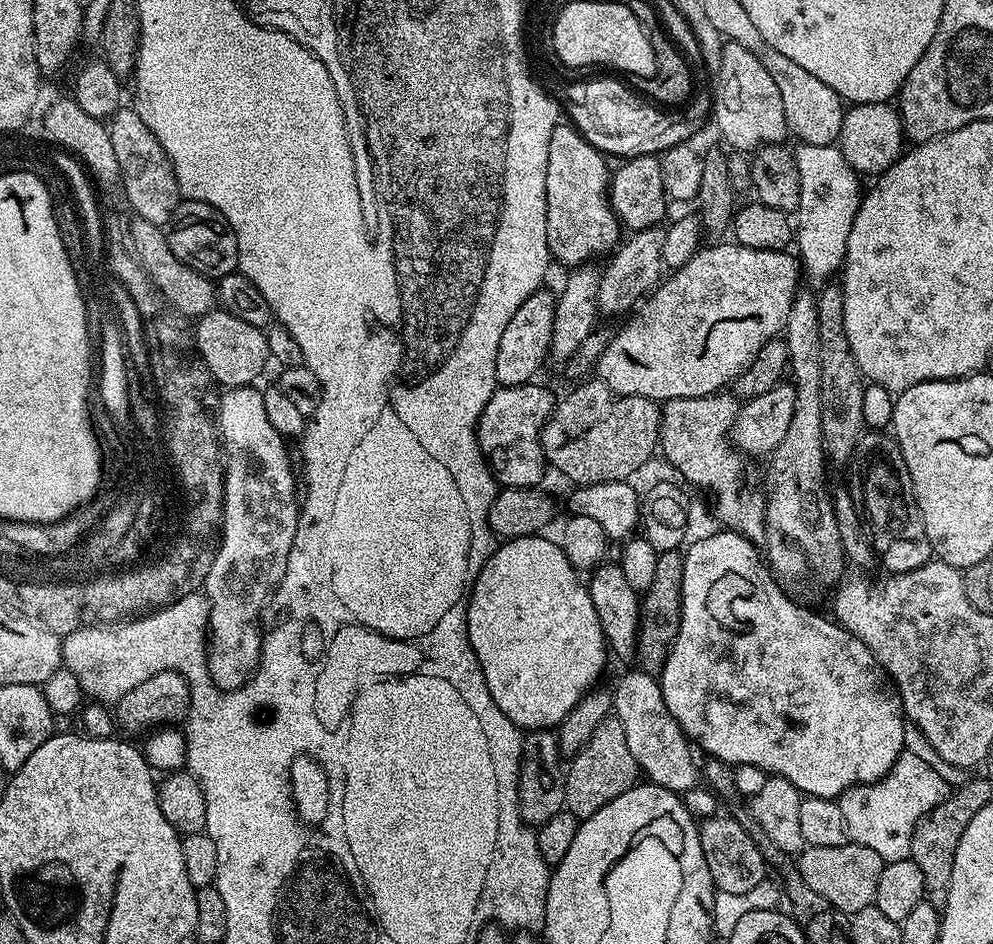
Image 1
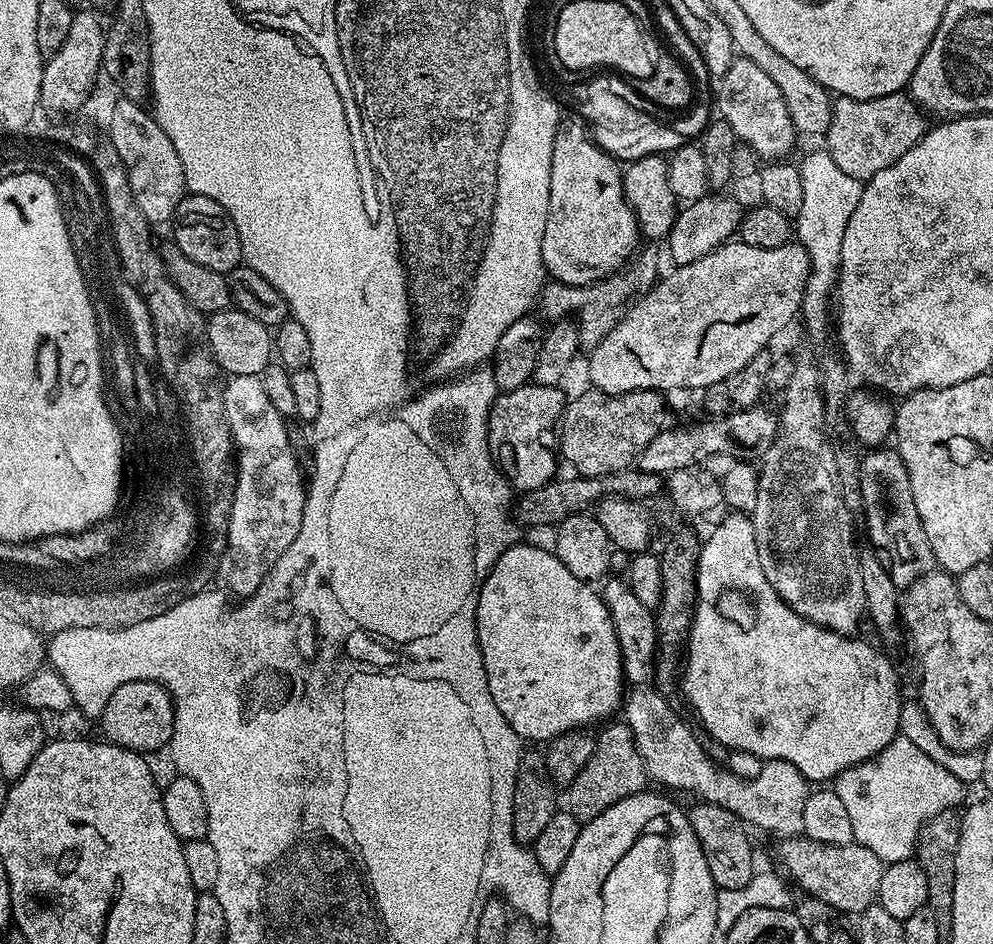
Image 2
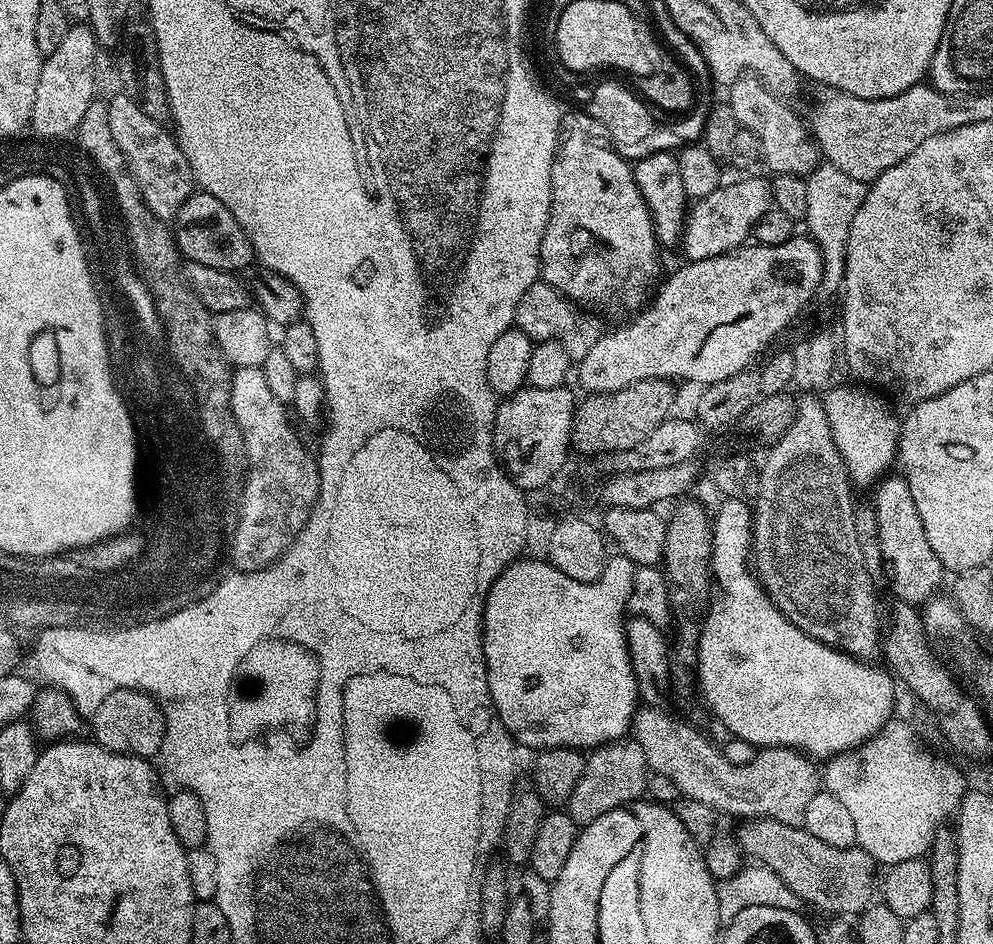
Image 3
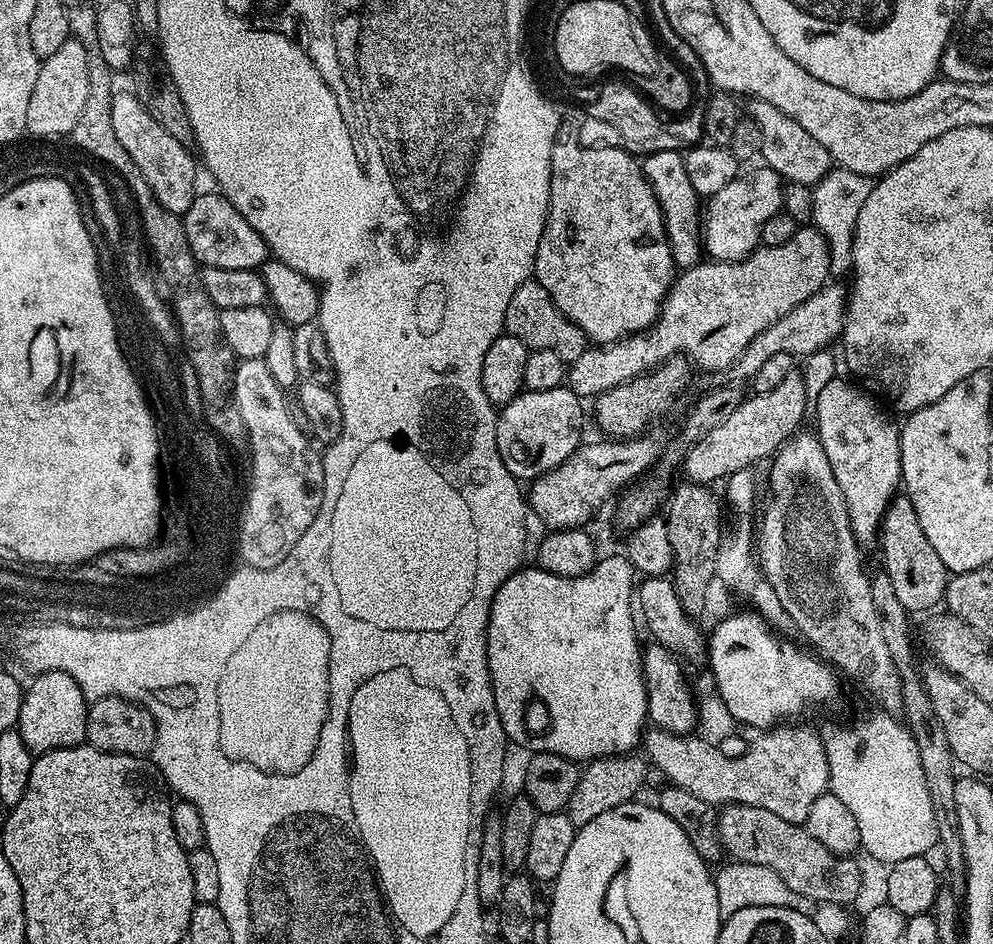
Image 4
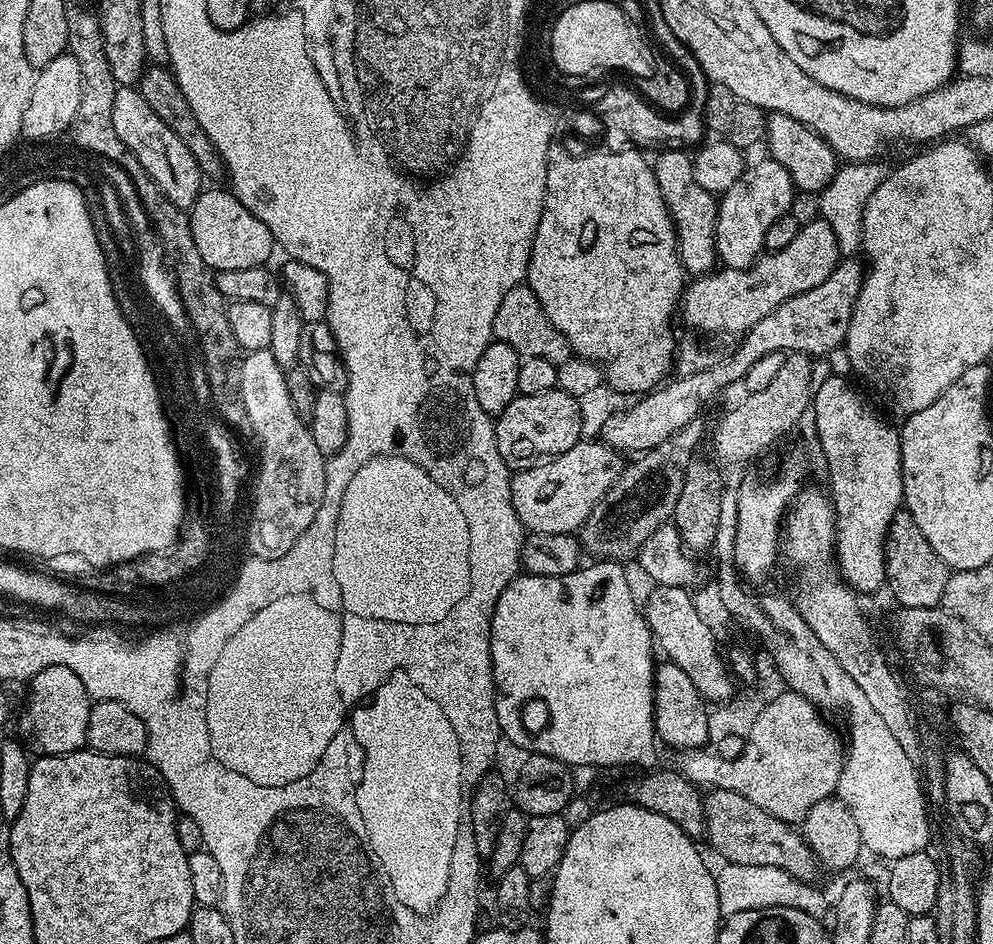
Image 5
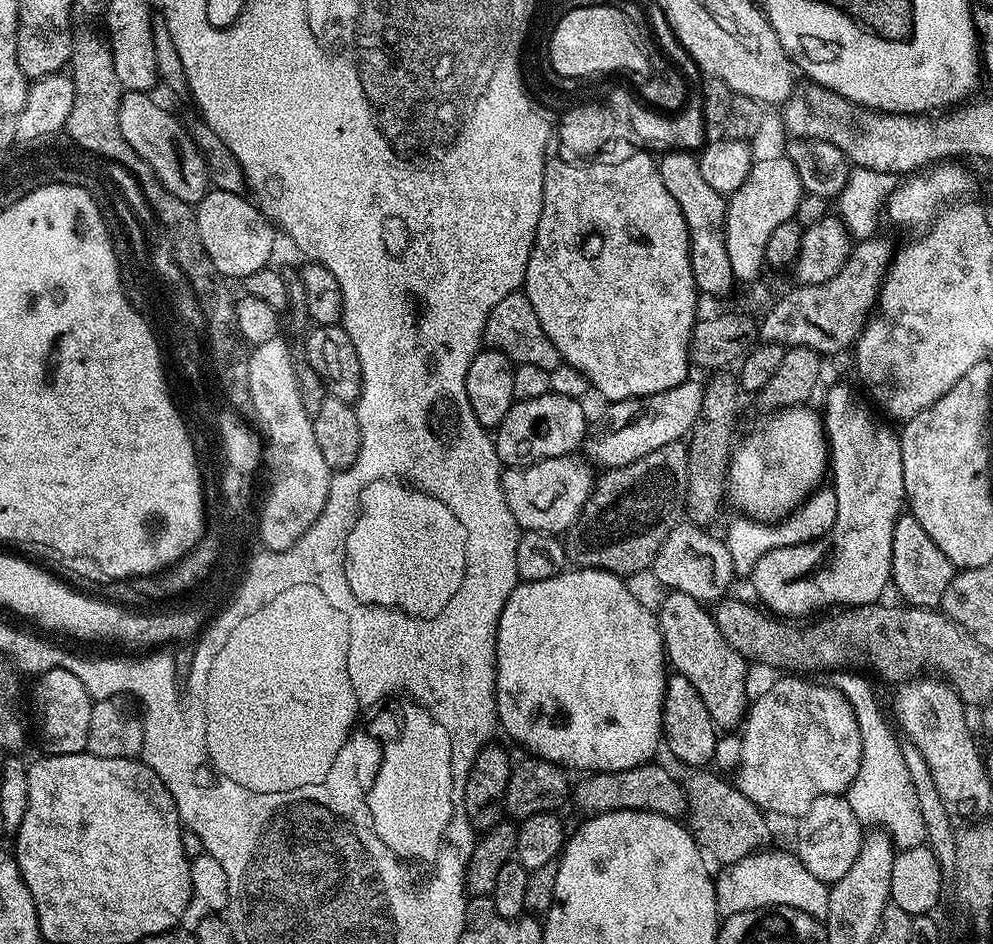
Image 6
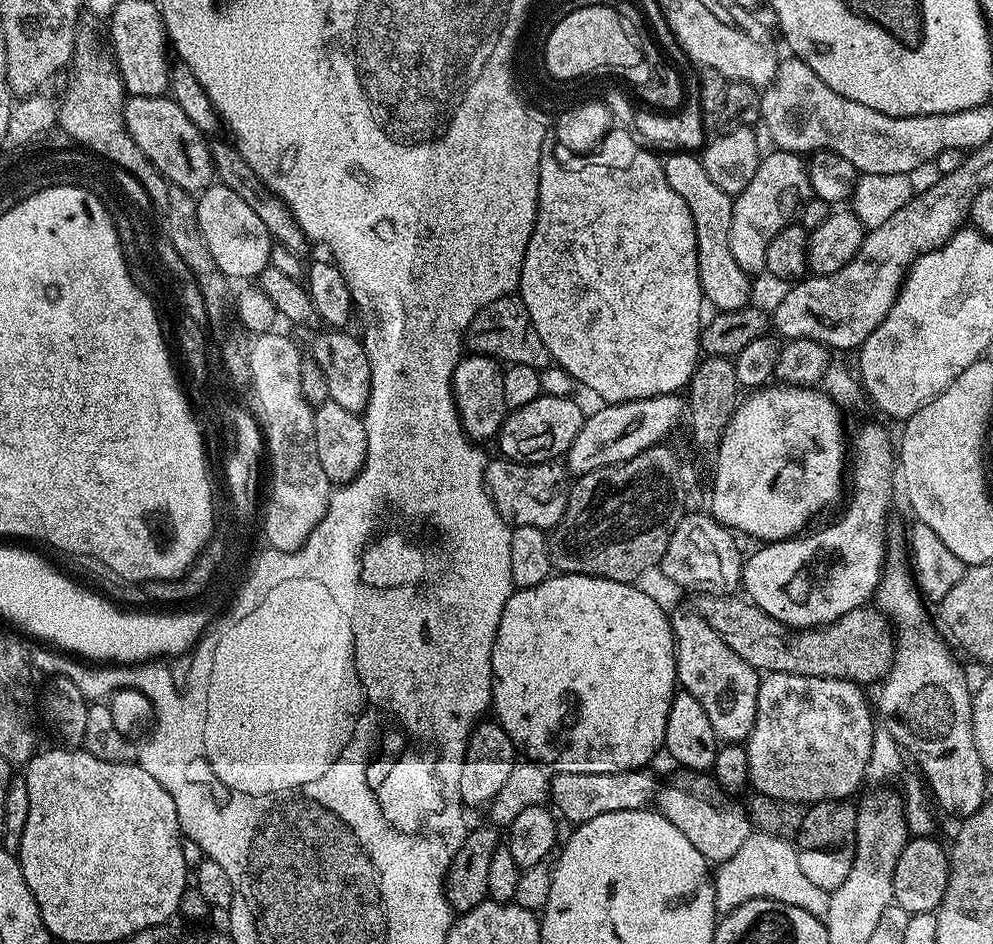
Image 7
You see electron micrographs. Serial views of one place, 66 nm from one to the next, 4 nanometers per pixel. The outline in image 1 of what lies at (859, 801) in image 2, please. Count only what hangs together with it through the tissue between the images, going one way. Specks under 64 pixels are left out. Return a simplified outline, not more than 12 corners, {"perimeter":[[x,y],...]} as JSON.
{"perimeter":[[903,751],[838,797],[851,843],[889,864],[950,785]]}

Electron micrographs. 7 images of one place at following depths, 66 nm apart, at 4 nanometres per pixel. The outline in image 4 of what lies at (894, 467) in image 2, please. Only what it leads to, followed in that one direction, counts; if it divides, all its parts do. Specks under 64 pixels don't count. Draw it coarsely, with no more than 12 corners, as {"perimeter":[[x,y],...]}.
{"perimeter":[[892,497],[882,568],[909,614],[943,601],[950,573],[914,502]]}

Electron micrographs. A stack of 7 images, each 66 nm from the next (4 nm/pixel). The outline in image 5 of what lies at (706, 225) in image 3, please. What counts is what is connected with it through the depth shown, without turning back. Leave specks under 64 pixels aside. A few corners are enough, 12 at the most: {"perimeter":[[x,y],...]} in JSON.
{"perimeter":[[771,158],[719,197],[716,255],[749,268],[766,230],[789,215],[794,185]]}

